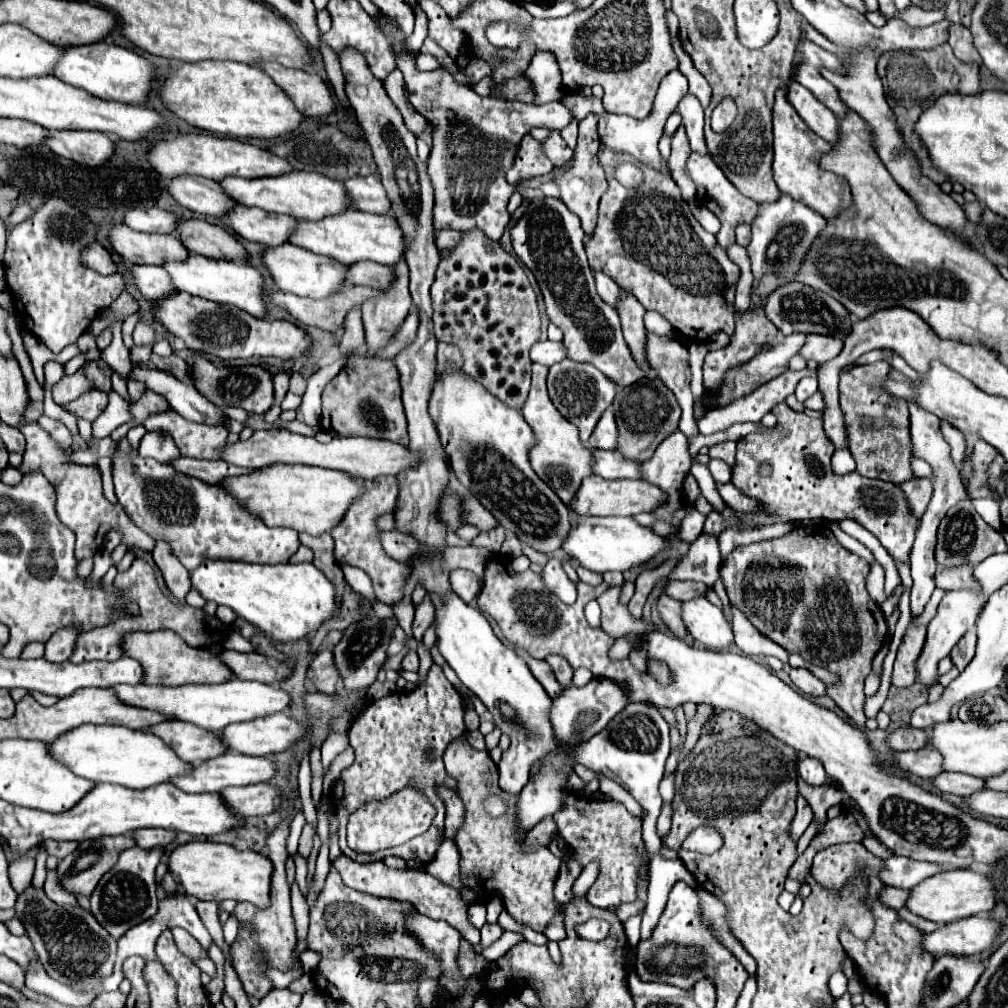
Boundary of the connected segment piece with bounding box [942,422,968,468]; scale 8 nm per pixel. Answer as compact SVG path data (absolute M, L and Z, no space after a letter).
M942 422L942 434L944 434L946 442L952 446L952 462L956 464L956 468L962 468L962 462L964 462L966 450L968 450L966 436L946 422Z

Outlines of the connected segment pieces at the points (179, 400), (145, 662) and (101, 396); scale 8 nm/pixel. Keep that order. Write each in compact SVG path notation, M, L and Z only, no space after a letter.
M134 366L128 374L128 380L138 380L148 390L162 394L170 402L170 406L186 420L210 424L224 420L224 414L210 400L206 400L190 382L184 384L168 372L146 366Z
M128 632L122 638L122 654L138 660L144 668L142 682L146 684L164 684L164 686L182 686L182 684L218 684L232 676L232 672L218 660L216 654L210 654L204 648L194 648L182 642L178 634L166 632Z
M90 390L86 394L82 394L80 398L76 398L74 402L70 402L68 406L64 406L66 410L74 412L80 418L86 420L94 420L98 418L98 414L104 412L104 408L108 406L108 392L102 390Z

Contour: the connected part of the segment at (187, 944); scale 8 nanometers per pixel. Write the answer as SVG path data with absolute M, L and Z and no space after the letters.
M172 928L172 934L174 934L174 940L180 948L182 954L186 954L188 958L196 958L196 956L204 956L206 952L200 948L200 944L182 928Z

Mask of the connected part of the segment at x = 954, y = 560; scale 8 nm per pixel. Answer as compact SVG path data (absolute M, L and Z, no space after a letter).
M960 502L958 506L950 508L948 514L944 516L944 520L940 522L938 528L938 542L936 542L936 562L942 568L950 568L950 566L960 566L960 564L978 564L984 558L988 558L990 554L998 554L998 552L1006 552L1006 544L1000 532L996 532L988 522L982 520L982 516L972 508L970 502Z

